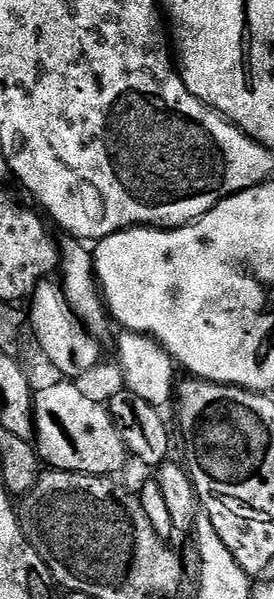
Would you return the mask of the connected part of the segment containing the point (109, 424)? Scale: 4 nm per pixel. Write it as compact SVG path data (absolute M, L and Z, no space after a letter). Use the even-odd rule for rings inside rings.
M56 381L60 382L41 390L39 387L32 399L34 445L41 463L54 470L75 470L77 474L115 475L115 470L123 468L129 453L109 407L79 390L75 381Z

